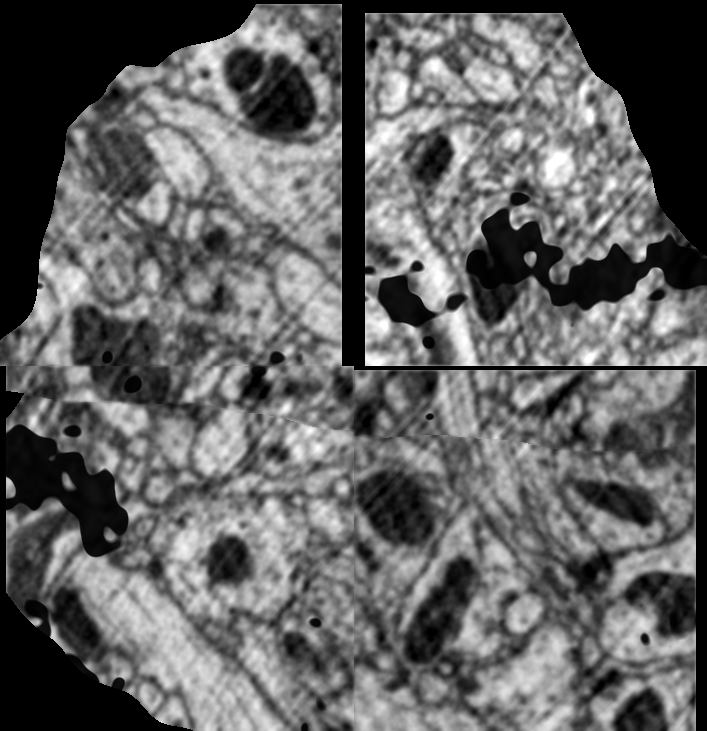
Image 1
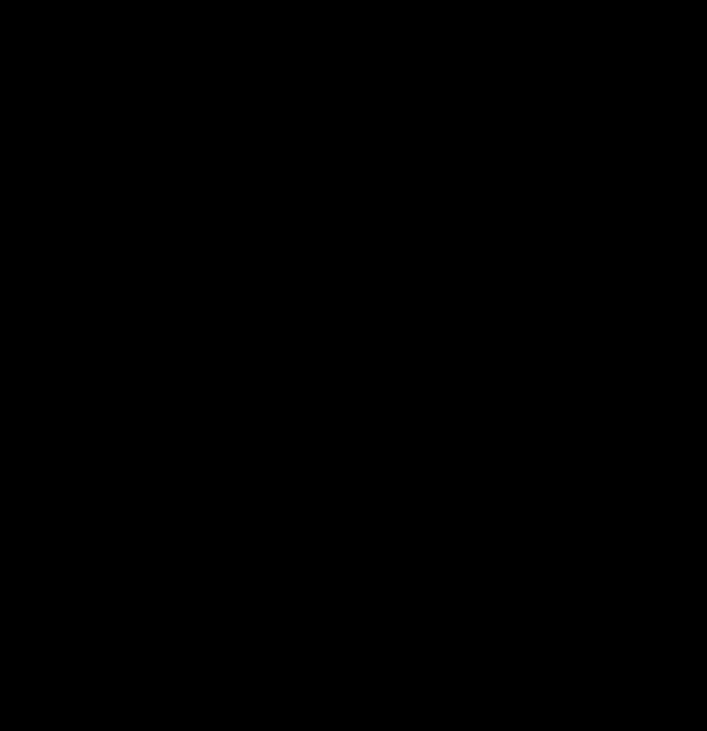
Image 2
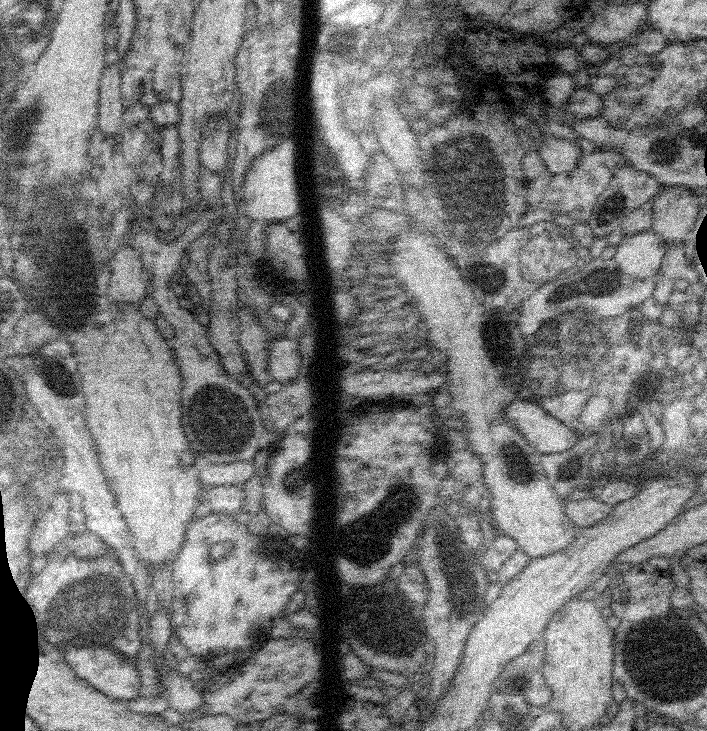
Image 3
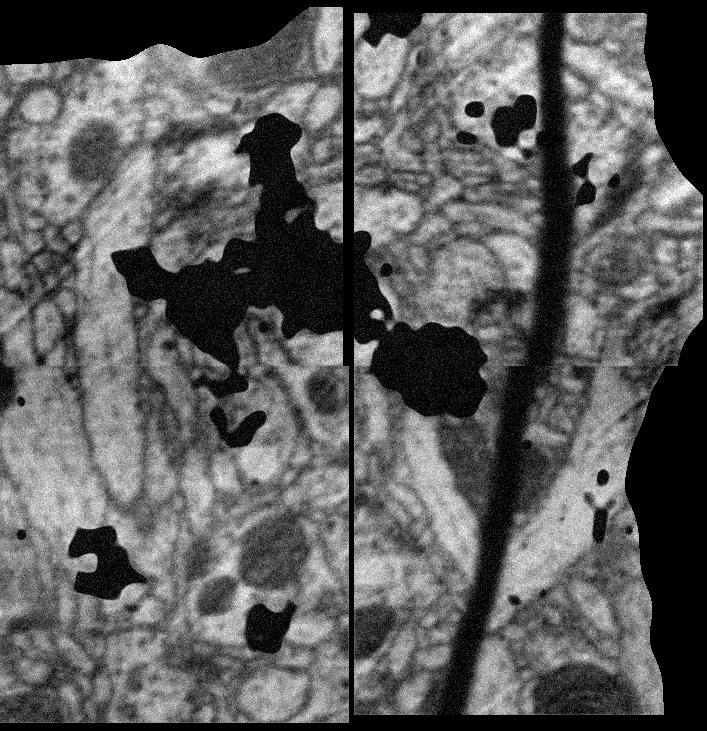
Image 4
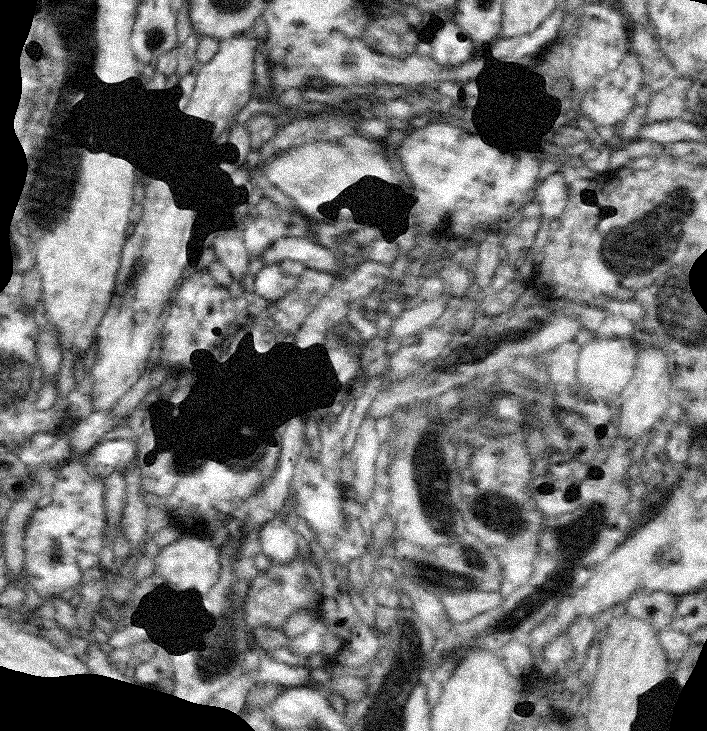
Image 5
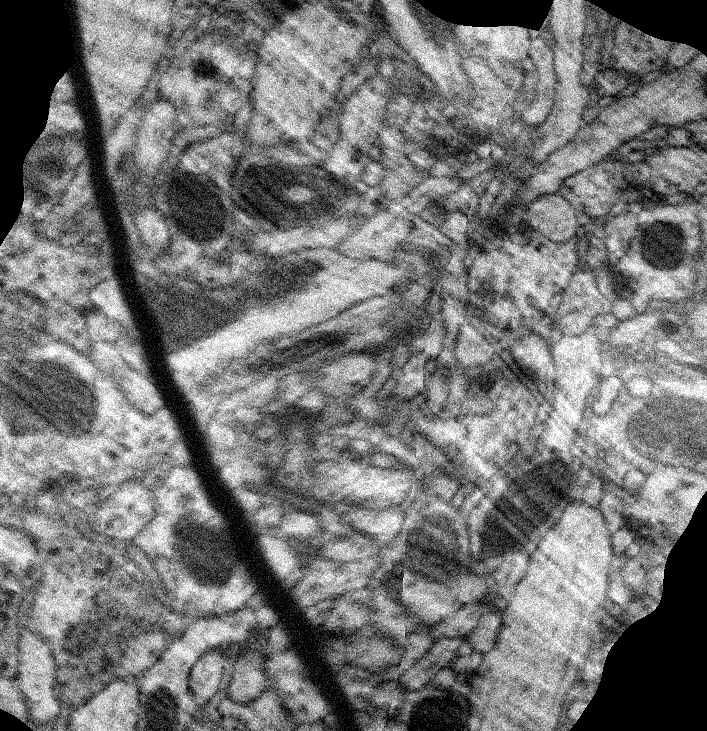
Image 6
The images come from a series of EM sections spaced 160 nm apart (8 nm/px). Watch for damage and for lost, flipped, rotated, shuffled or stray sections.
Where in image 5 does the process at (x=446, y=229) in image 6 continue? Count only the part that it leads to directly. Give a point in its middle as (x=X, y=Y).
(x=278, y=542)

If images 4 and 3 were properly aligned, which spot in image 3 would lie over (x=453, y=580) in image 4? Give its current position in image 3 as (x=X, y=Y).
(x=469, y=488)

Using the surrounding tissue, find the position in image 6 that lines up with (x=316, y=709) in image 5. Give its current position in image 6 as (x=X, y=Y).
(x=459, y=105)

